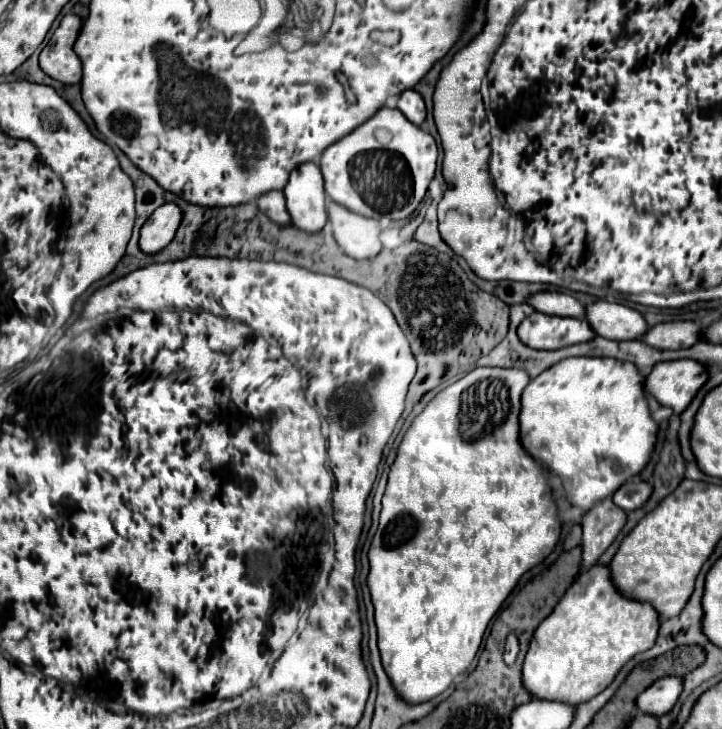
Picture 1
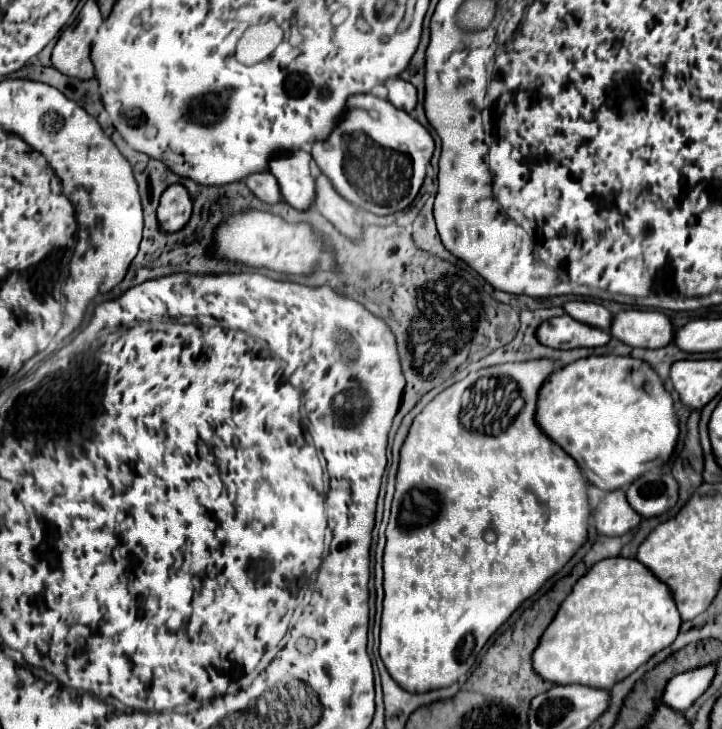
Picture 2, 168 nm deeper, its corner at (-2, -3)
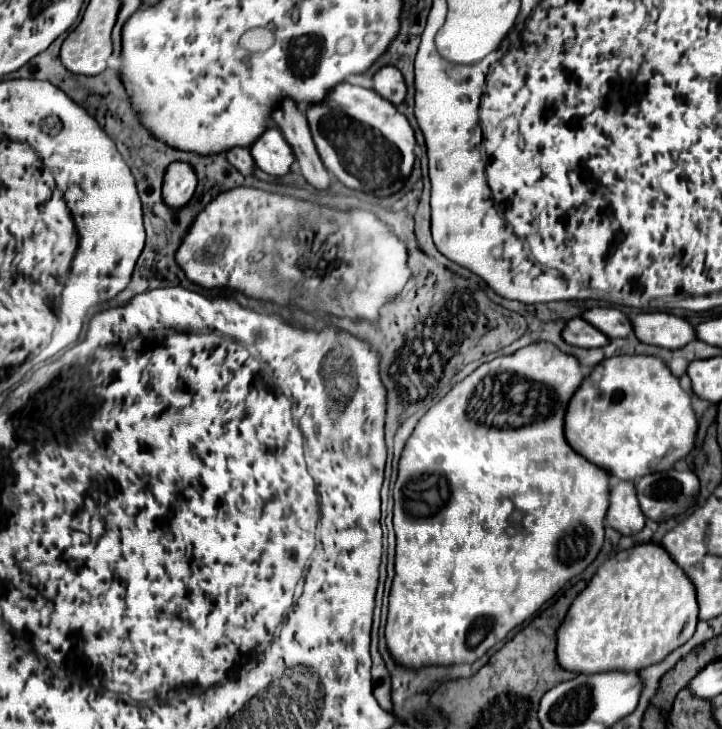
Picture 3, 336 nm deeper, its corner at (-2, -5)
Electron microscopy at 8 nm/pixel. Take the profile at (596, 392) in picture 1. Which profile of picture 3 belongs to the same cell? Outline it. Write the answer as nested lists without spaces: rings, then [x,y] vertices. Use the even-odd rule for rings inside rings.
[[[613,356],[613,358],[607,358],[603,360],[601,364],[597,364],[591,374],[583,380],[581,388],[575,392],[569,408],[567,408],[567,414],[565,414],[565,436],[567,436],[567,442],[581,454],[581,456],[587,456],[589,462],[609,470],[611,476],[617,476],[621,480],[635,480],[635,478],[643,478],[643,474],[651,474],[655,470],[669,470],[677,460],[685,458],[691,450],[693,450],[693,444],[695,444],[695,436],[697,436],[697,428],[699,428],[699,420],[697,420],[697,414],[691,406],[691,394],[685,392],[679,384],[679,378],[669,370],[669,366],[661,360],[661,358],[655,358],[655,356]]]

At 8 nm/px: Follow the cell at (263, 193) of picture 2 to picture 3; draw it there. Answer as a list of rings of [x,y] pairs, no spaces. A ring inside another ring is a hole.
[[[235,146],[235,150],[229,150],[229,152],[225,154],[225,158],[227,158],[241,174],[253,174],[255,162],[253,162],[249,150],[243,150],[241,146],[239,146],[239,148]]]

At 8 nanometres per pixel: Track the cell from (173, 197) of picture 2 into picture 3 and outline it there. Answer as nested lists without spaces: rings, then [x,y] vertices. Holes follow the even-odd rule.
[[[171,162],[163,180],[163,200],[171,208],[181,208],[193,196],[197,186],[197,176],[191,164],[187,162]]]

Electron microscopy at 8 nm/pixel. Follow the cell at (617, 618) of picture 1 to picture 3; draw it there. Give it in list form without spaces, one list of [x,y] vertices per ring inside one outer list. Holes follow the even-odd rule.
[[[655,542],[619,550],[599,566],[587,588],[575,598],[557,634],[559,664],[593,674],[607,670],[639,672],[683,646],[699,620],[695,586],[669,552]]]

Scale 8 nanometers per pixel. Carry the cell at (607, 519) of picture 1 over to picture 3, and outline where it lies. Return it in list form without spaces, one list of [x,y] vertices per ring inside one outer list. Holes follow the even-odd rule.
[[[621,480],[611,488],[607,522],[619,530],[623,536],[633,536],[643,530],[645,514],[639,510],[639,500],[635,494],[635,484]]]

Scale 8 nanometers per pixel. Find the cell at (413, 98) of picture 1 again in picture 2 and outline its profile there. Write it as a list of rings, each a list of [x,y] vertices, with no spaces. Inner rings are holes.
[[[397,78],[397,80],[387,80],[387,90],[389,90],[389,102],[405,112],[413,112],[417,106],[417,90],[413,84]]]

